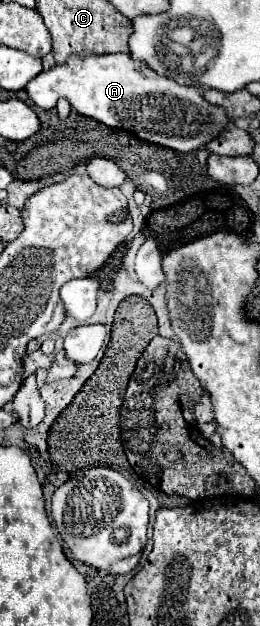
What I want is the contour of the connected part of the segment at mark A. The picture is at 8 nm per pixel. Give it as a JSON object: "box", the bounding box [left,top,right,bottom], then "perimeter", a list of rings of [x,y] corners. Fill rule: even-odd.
{"box":[26,53,228,153],"perimeter":[[[128,53],[88,55],[88,57],[70,55],[64,61],[64,65],[54,65],[52,69],[36,75],[36,79],[30,79],[26,85],[26,93],[42,109],[54,109],[60,97],[68,99],[72,109],[76,109],[84,117],[92,117],[92,119],[96,119],[96,121],[100,121],[112,129],[122,129],[122,131],[134,133],[136,137],[140,137],[140,141],[168,147],[168,149],[174,149],[178,153],[188,153],[188,151],[200,149],[202,145],[212,141],[228,123],[224,109],[214,107],[208,101],[204,101],[198,87],[178,85],[176,81],[172,81],[164,75],[158,75],[152,69],[144,67],[142,63],[132,61]]]}

